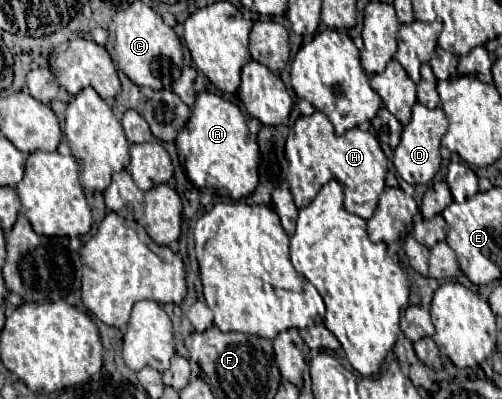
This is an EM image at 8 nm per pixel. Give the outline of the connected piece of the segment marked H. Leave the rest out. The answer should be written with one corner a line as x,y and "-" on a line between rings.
316,110
312,116
300,116
290,129
285,143
285,157
286,180
298,208
308,206
318,190
334,178
344,188
346,210
364,220
372,218
378,198
386,187
388,158
370,132
352,128
346,134
336,136
330,120

